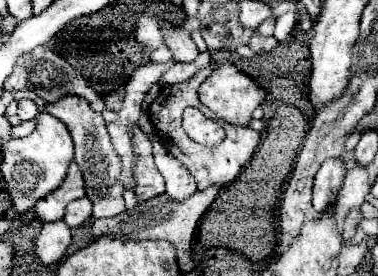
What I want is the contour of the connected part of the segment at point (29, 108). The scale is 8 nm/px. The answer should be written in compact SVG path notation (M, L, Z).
M21 99L17 113L19 113L19 117L23 121L29 121L29 119L33 119L37 115L37 105L31 99Z

